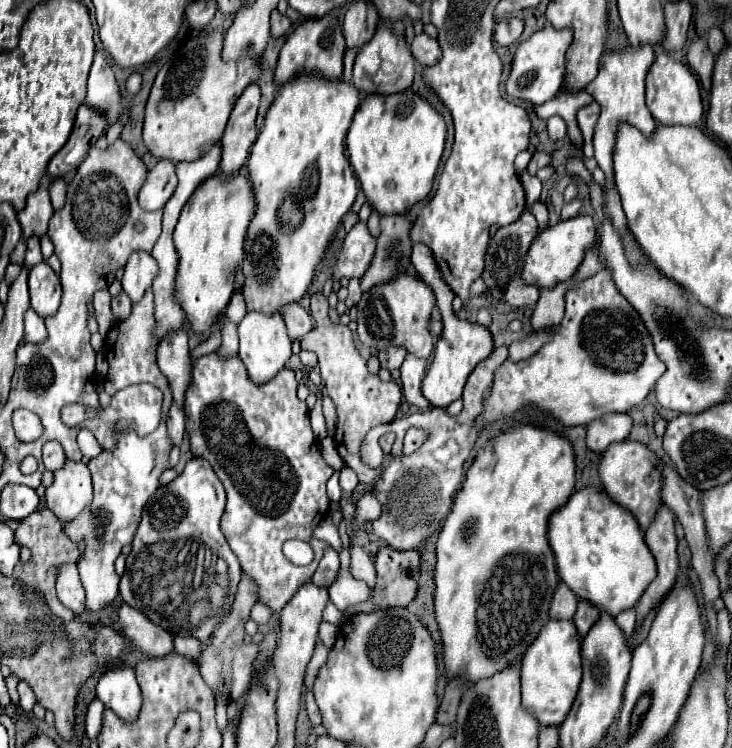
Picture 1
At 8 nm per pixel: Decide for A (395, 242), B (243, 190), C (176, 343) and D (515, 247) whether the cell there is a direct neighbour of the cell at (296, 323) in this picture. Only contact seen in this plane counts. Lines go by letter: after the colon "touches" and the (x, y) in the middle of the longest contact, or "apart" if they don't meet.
A: apart
B: apart
C: apart
D: apart

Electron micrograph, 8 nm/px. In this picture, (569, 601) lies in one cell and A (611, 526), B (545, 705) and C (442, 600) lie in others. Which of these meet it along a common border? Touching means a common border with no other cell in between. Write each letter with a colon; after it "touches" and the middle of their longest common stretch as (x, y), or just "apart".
A: touches (569, 588)
B: touches (560, 619)
C: touches (551, 599)

